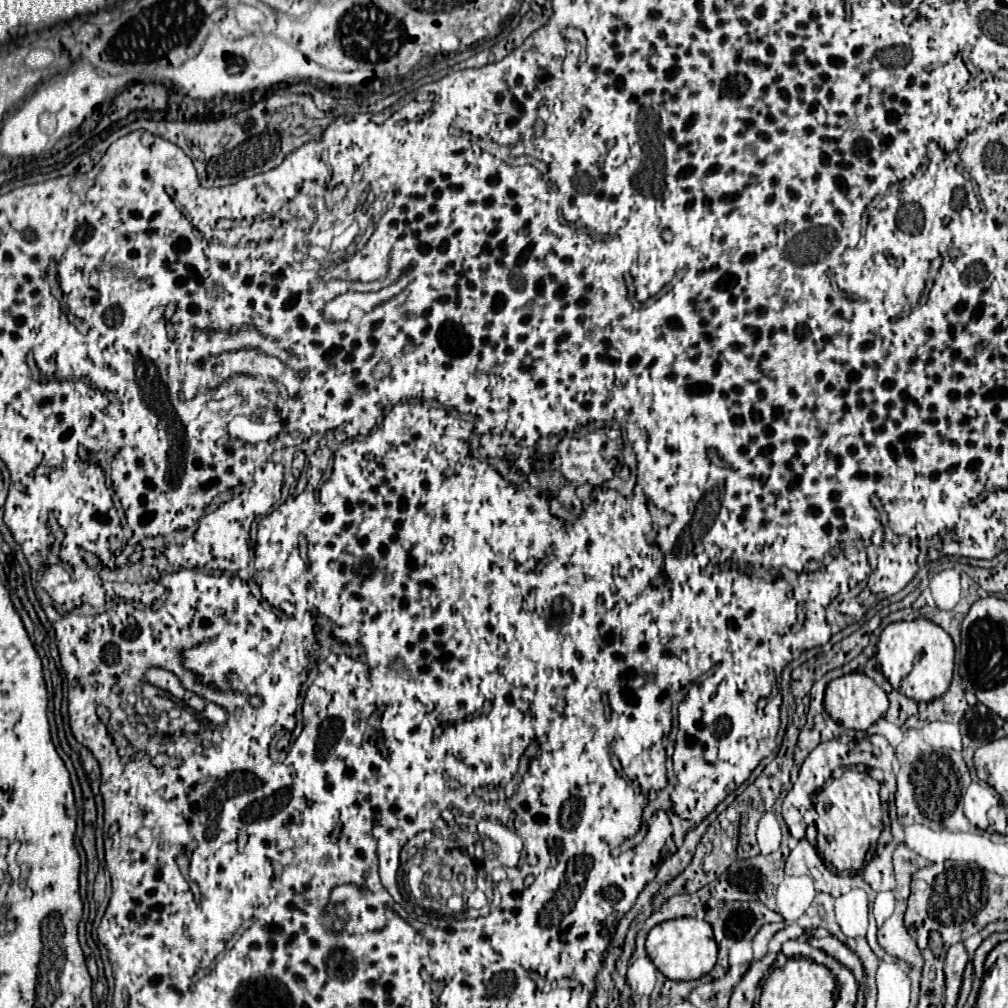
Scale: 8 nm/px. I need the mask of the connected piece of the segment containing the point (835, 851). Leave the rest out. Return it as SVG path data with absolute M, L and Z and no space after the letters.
M850 767L842 773L842 777L832 779L824 785L824 789L820 789L820 793L816 795L816 803L814 809L818 813L816 817L816 829L818 829L818 851L822 853L824 861L832 863L838 871L846 871L846 869L856 869L860 871L864 867L864 857L868 853L868 845L872 841L876 841L882 833L882 803L880 803L880 783L874 781L868 771L858 769L858 767Z

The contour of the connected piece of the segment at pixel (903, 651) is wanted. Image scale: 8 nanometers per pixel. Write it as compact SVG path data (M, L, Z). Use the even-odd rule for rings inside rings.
M914 619L914 621L896 621L886 625L880 635L876 661L890 681L890 685L904 693L914 701L932 701L942 697L952 679L954 669L954 643L952 637L928 619Z

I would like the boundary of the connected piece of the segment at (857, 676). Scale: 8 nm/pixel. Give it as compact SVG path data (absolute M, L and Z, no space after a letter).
M848 673L842 675L838 679L832 679L828 683L828 689L824 693L824 709L828 711L828 715L848 727L848 729L856 729L856 731L866 731L872 723L876 723L880 717L884 717L884 713L888 711L888 697L886 693L864 673Z

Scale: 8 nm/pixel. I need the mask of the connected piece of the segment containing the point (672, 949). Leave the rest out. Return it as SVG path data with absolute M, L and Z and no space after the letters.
M680 917L672 921L662 921L650 929L646 937L646 953L660 973L674 981L700 979L710 973L716 963L716 941L712 937L712 927L706 921L694 917Z

